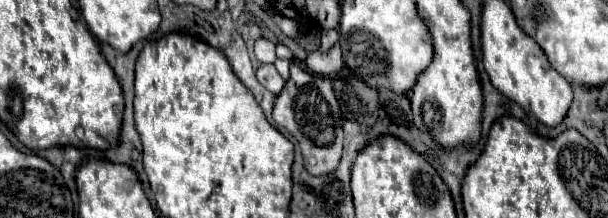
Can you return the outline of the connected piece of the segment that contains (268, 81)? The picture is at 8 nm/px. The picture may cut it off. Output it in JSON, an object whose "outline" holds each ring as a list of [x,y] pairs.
{"outline":[[[260,65],[258,71],[256,71],[256,77],[274,95],[278,95],[282,91],[282,87],[284,87],[284,79],[280,77],[280,73],[276,71],[274,65]]]}

